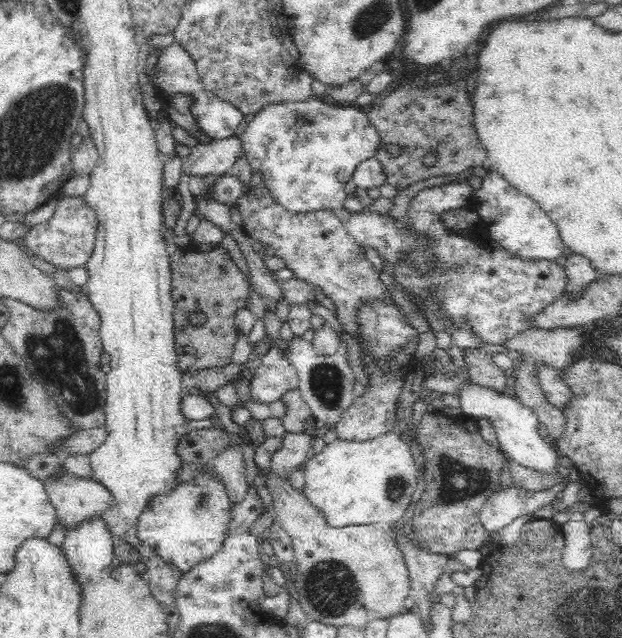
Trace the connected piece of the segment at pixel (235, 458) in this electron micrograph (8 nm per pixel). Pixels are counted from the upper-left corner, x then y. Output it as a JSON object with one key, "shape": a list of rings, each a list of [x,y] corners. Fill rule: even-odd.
{"shape":[[[233,446],[210,460],[218,477],[224,481],[231,505],[243,502],[247,493],[247,481],[245,480],[245,462],[243,451],[239,446]]]}

